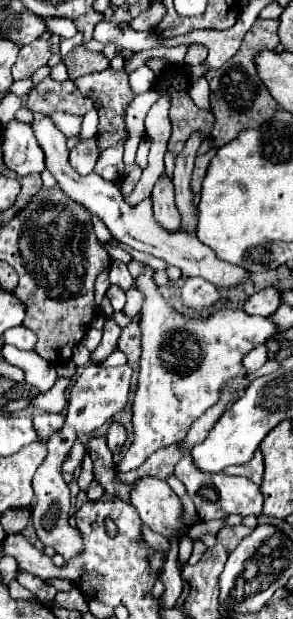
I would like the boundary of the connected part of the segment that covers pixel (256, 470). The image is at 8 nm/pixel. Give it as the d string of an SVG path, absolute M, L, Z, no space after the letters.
M257 449L253 459L245 465L239 465L239 467L229 467L225 469L227 475L239 475L239 477L247 477L249 481L253 481L255 485L261 485L261 479L263 479L263 455L261 451Z

